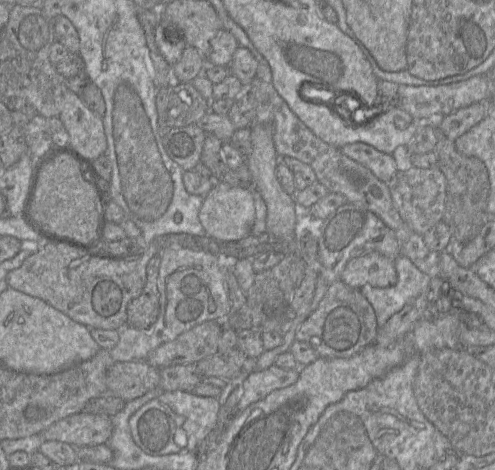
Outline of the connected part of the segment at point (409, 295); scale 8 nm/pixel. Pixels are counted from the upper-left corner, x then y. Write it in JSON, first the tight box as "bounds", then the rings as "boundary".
{"bounds":[359,256,430,328],"boundary":[[[398,256],[394,260],[397,282],[390,287],[379,288],[369,284],[359,290],[372,305],[378,328],[399,312],[410,300],[421,294],[427,297],[430,277],[421,272],[409,258]]]}

